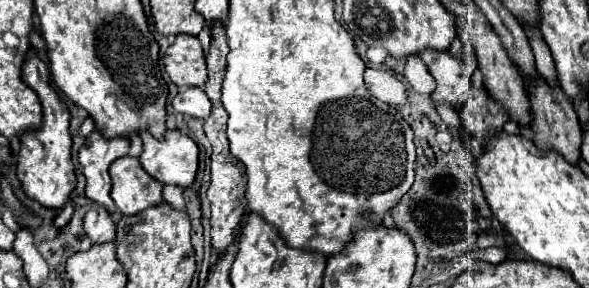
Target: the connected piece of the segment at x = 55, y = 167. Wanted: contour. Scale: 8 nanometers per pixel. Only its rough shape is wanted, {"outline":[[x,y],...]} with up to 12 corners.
{"outline":[[30,52],[24,80],[42,126],[20,136],[28,198],[62,210],[76,188],[70,112]]}

